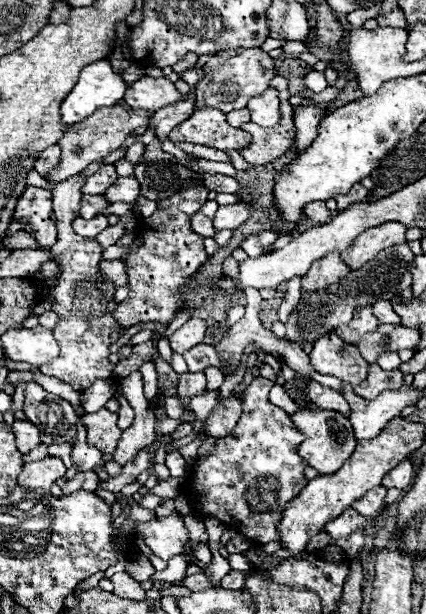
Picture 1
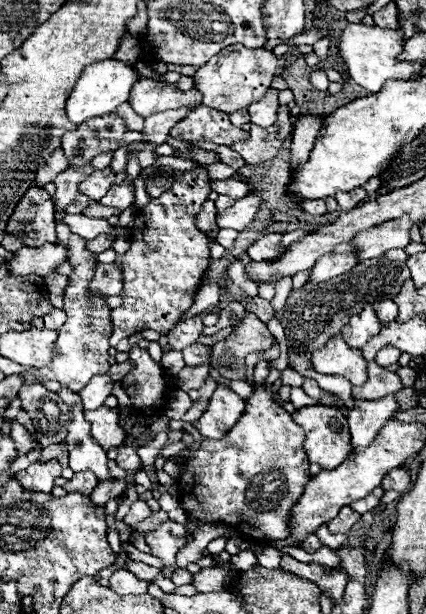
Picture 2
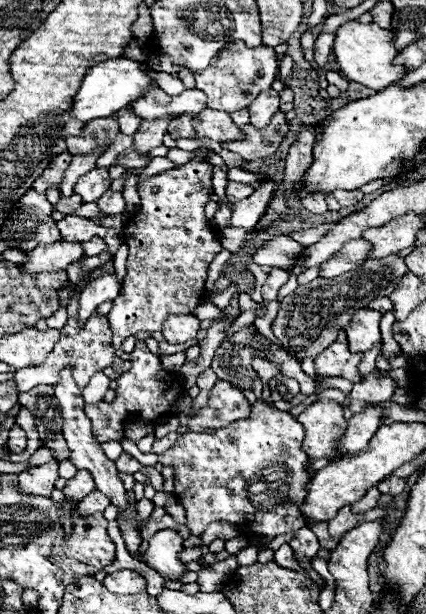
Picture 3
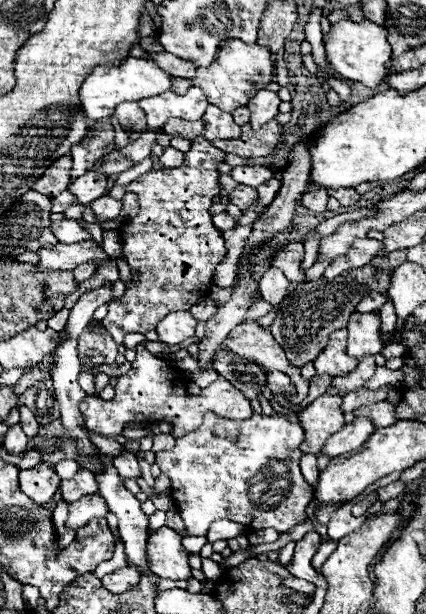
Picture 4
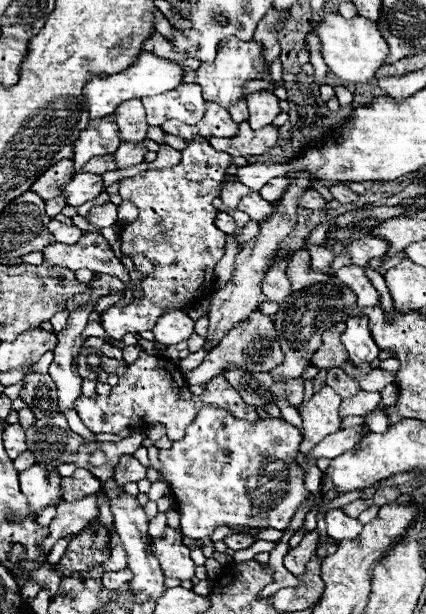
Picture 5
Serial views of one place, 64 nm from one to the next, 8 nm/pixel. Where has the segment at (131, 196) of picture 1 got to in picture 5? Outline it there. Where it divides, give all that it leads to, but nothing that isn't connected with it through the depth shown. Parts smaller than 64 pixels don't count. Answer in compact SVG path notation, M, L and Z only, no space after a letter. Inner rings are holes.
M106 202L102 206L94 206L90 214L86 216L86 220L96 224L98 228L106 228L106 226L116 224L116 216L118 216L118 206L112 202Z

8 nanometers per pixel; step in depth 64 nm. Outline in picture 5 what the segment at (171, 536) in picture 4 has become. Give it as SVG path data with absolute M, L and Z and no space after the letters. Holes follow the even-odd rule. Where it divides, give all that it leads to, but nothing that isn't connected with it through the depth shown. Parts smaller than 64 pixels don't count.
M166 528L162 538L152 538L150 550L160 562L162 574L166 578L178 578L178 580L194 578L194 562L190 560L190 548L182 544L180 530Z

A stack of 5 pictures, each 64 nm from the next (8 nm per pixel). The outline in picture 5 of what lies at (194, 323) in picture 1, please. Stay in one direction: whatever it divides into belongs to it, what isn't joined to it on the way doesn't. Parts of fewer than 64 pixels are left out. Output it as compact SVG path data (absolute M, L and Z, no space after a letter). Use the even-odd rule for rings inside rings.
M172 310L160 316L160 320L154 326L154 336L156 342L170 346L178 344L182 340L188 340L194 332L194 320L184 312L184 310Z

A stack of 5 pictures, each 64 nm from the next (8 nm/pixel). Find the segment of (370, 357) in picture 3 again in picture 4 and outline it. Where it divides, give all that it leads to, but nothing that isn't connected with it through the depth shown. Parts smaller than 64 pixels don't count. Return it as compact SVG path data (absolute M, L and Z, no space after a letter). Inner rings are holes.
M362 358L360 364L358 364L358 368L356 368L352 374L332 378L332 386L340 388L342 392L352 392L352 390L364 386L366 380L372 376L374 370L376 370L376 362L374 362L374 358Z

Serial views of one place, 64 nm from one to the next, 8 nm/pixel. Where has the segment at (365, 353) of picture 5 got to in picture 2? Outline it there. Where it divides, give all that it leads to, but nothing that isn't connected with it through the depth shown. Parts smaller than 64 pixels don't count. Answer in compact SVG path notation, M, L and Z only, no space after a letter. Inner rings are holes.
M364 308L360 314L352 316L348 326L344 326L344 330L340 330L344 342L352 348L360 348L368 342L370 336L378 334L382 328L376 312L372 308Z

